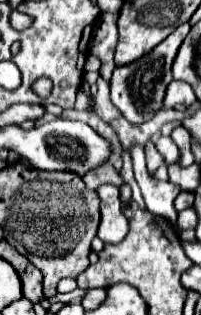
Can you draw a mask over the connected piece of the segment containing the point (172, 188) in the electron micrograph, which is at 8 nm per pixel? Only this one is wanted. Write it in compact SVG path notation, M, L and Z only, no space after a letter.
M134 145L130 153L132 153L132 163L134 163L134 177L142 189L146 209L150 213L158 213L158 215L166 217L168 221L172 221L172 227L180 235L182 229L178 227L178 221L176 221L178 211L174 207L174 199L178 197L180 187L176 183L170 183L170 181L160 181L148 173L146 163L144 163L144 151L140 145Z

